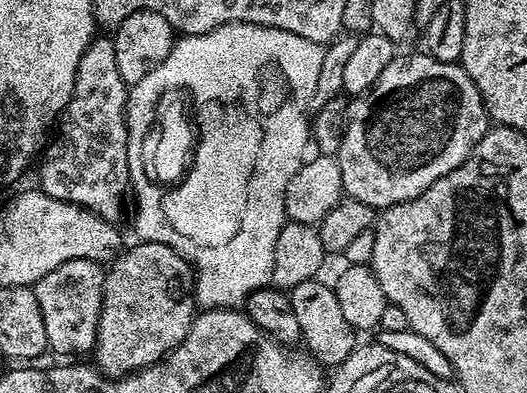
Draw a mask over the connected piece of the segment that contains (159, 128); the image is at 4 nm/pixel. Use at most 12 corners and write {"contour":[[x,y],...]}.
{"contour":[[224,24],[129,88],[137,232],[271,281],[322,45]]}

